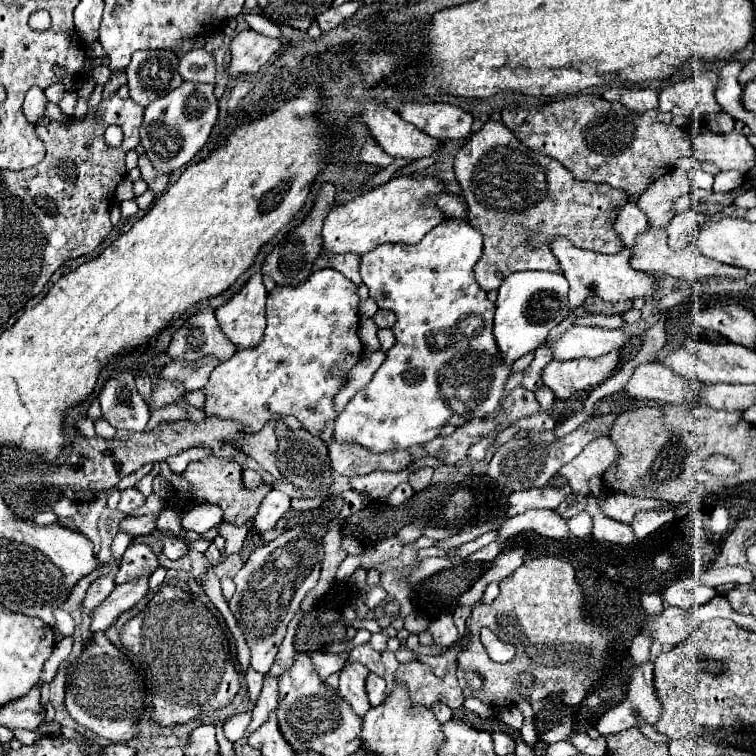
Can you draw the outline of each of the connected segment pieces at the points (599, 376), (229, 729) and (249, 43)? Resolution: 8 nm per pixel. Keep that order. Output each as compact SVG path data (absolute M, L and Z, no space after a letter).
M612 350L598 358L576 358L566 362L552 360L544 368L544 384L554 390L556 398L568 398L578 390L596 388L620 366L620 350Z
M244 712L244 714L236 714L232 716L226 724L224 724L224 736L230 740L230 742L236 742L244 736L244 730L246 726L250 724L252 720L252 712Z
M244 30L236 34L234 40L230 42L232 60L224 72L228 78L240 78L240 76L254 74L260 70L262 64L270 60L270 56L278 48L280 48L278 38L270 38L254 30Z

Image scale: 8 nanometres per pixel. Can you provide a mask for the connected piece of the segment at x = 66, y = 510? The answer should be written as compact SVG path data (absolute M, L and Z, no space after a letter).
M63 498L54 503L53 511L57 515L59 520L64 520L76 514L77 504Z

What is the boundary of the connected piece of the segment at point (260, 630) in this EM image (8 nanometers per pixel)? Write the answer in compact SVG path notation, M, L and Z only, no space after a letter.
M298 524L286 530L276 540L266 542L266 546L256 548L242 570L234 576L236 592L230 598L230 610L238 620L238 628L250 648L250 666L256 672L266 674L278 654L282 638L286 634L288 622L300 608L304 596L316 586L322 568L322 538L326 526Z

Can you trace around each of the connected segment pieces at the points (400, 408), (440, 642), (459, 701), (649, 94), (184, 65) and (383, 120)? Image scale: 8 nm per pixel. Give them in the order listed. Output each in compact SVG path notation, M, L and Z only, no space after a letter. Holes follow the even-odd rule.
M448 218L446 222L438 224L434 230L430 230L418 244L380 244L378 248L374 248L372 252L364 254L362 256L362 264L360 264L360 276L364 280L364 284L368 286L370 290L370 298L376 300L376 304L380 308L386 308L386 310L392 310L396 316L398 316L398 322L394 324L394 334L396 334L396 344L386 352L386 360L384 364L378 368L378 372L374 374L372 382L368 382L348 404L346 408L338 414L336 422L334 422L334 440L340 442L340 444L348 444L348 442L356 442L372 452L388 452L388 450L400 450L400 448L410 448L410 446L416 446L416 444L426 444L430 442L432 438L438 436L438 430L446 424L466 424L468 420L472 418L484 418L488 414L492 414L496 410L496 406L500 404L500 398L502 398L502 390L504 390L504 382L506 378L510 376L510 366L504 366L500 356L498 356L498 348L494 344L494 336L492 336L492 320L494 320L494 304L488 300L486 292L476 284L474 280L474 264L480 260L482 256L482 236L480 232L476 232L476 228L472 228L468 222L460 220L460 218ZM466 316L478 316L482 320L482 326L476 330L474 336L466 338L466 340L460 340L456 346L450 346L454 342L454 336L452 332L458 330L458 322L460 318L466 318Z
M440 616L436 622L430 622L426 630L432 634L434 646L452 646L460 638L452 616Z
M412 660L400 664L394 678L396 682L406 684L414 706L432 708L436 702L446 702L452 710L458 710L464 704L464 694L456 682L456 668L458 662L452 662L448 672L438 678L428 664Z
M610 88L602 96L608 102L620 102L632 112L646 112L658 108L658 92L652 88Z
M192 48L180 54L178 74L182 76L182 80L214 84L214 72L214 56L210 52Z
M366 102L364 106L366 110L362 112L362 120L368 124L378 146L382 146L392 158L420 160L432 156L442 146L438 138L432 138L410 122L402 120L402 116L390 110L386 104Z

